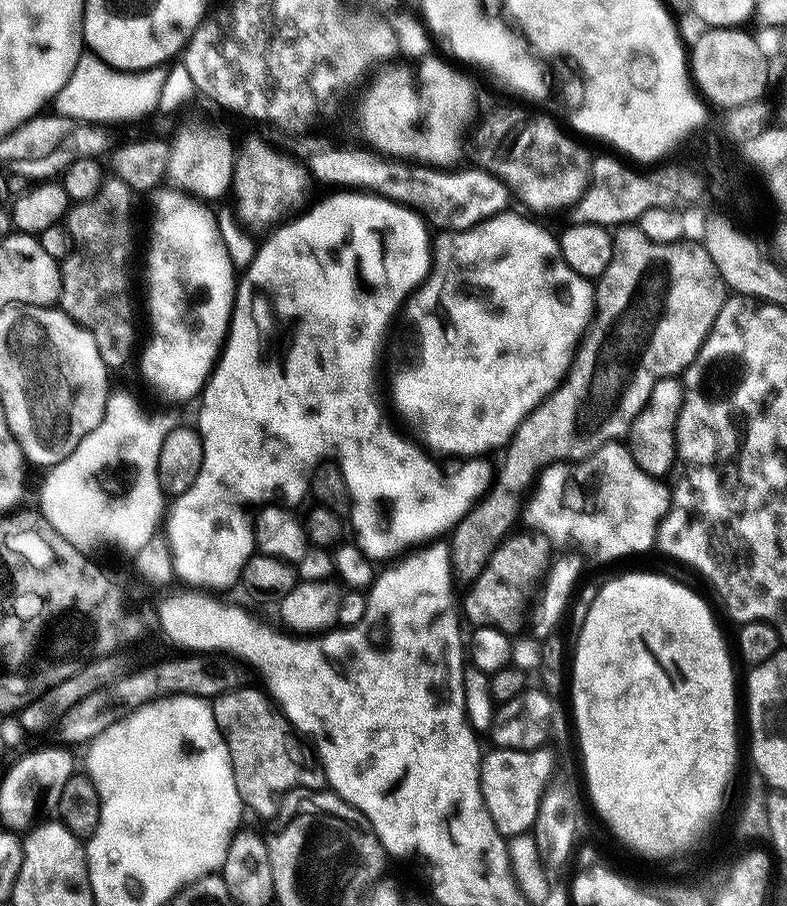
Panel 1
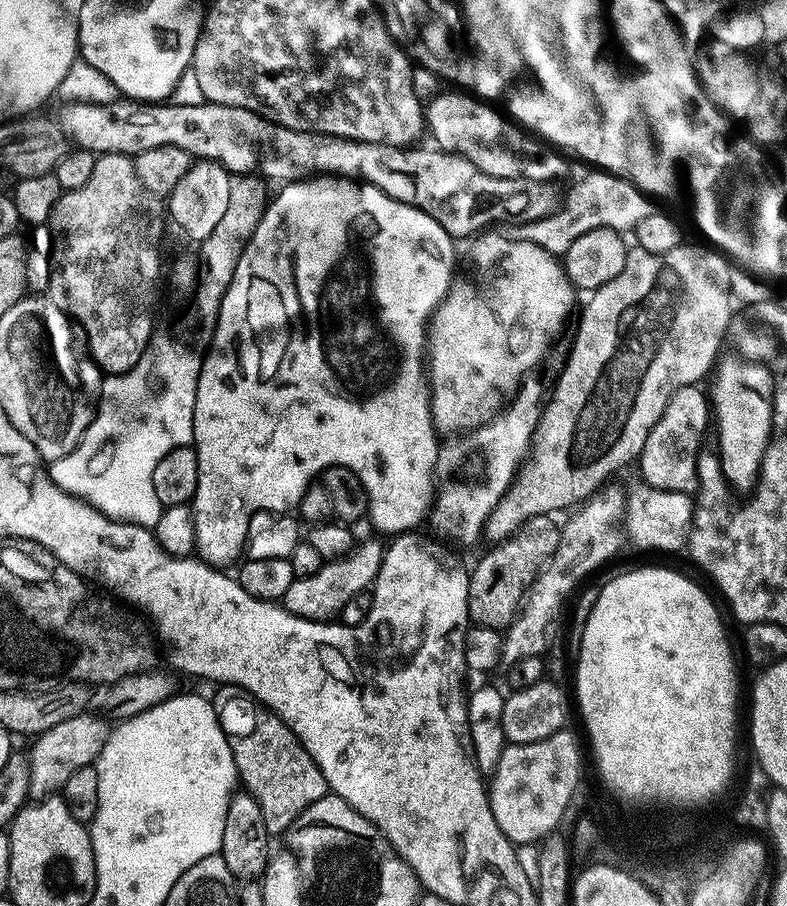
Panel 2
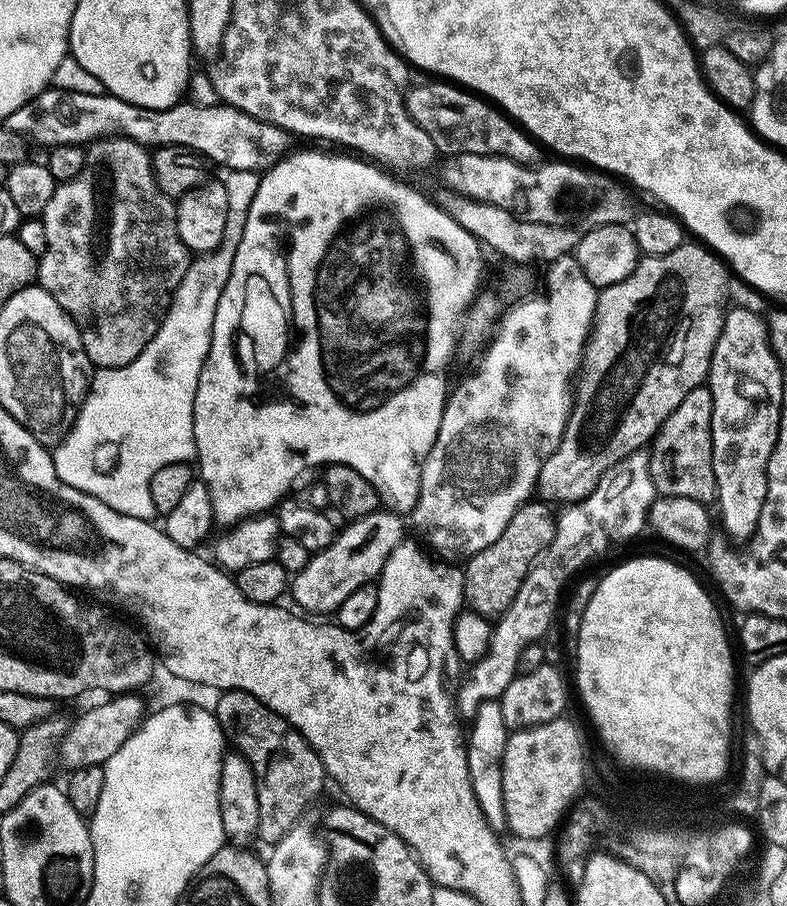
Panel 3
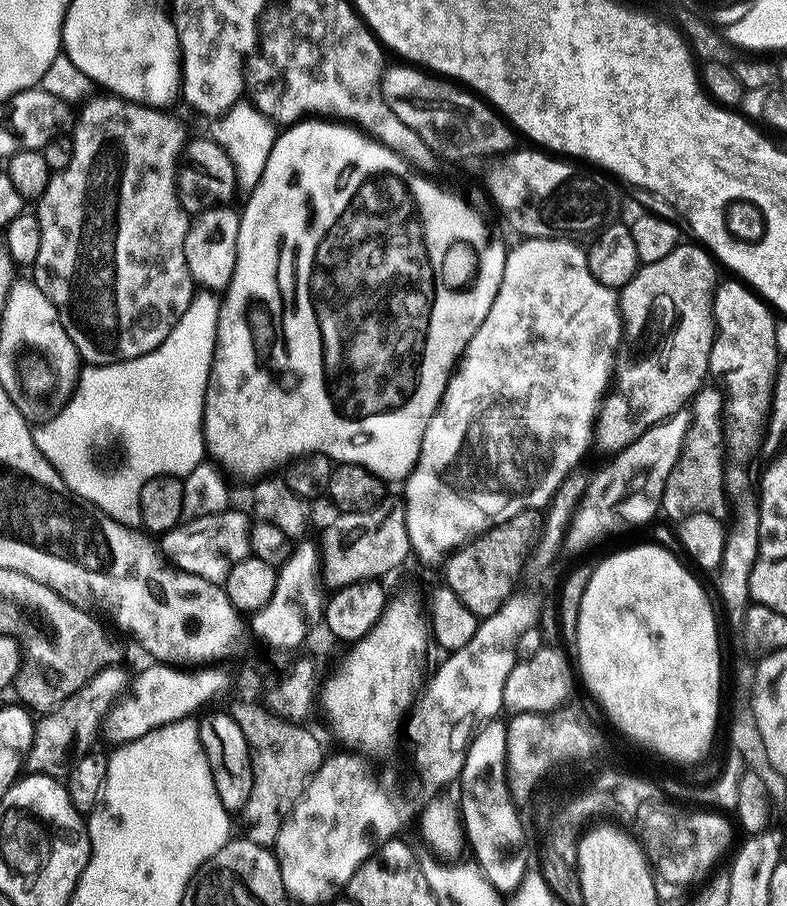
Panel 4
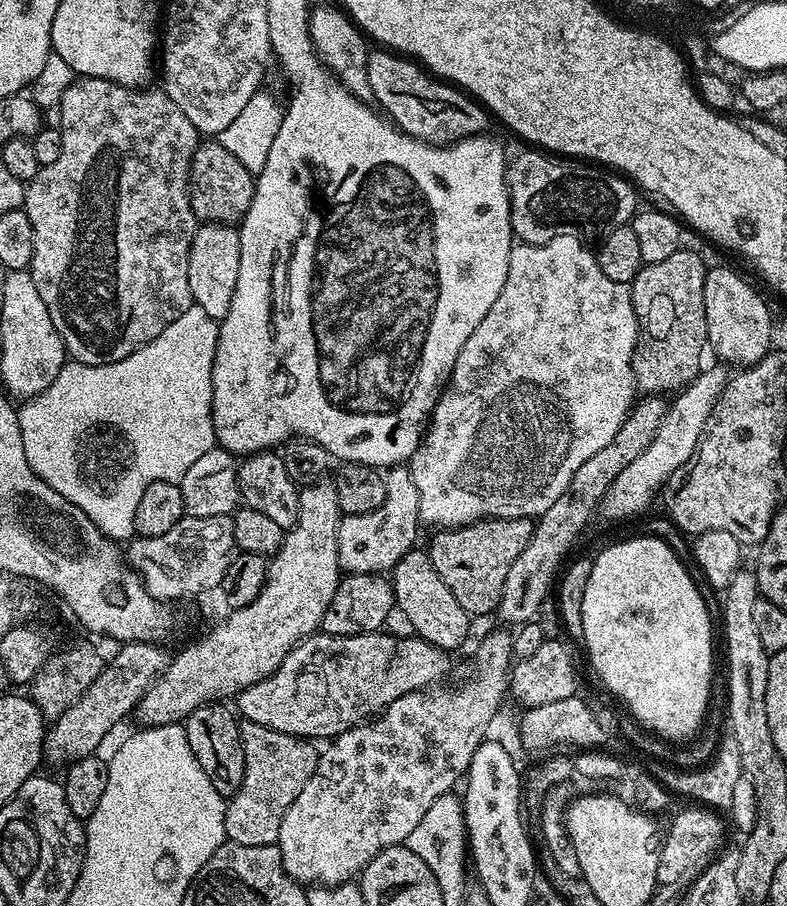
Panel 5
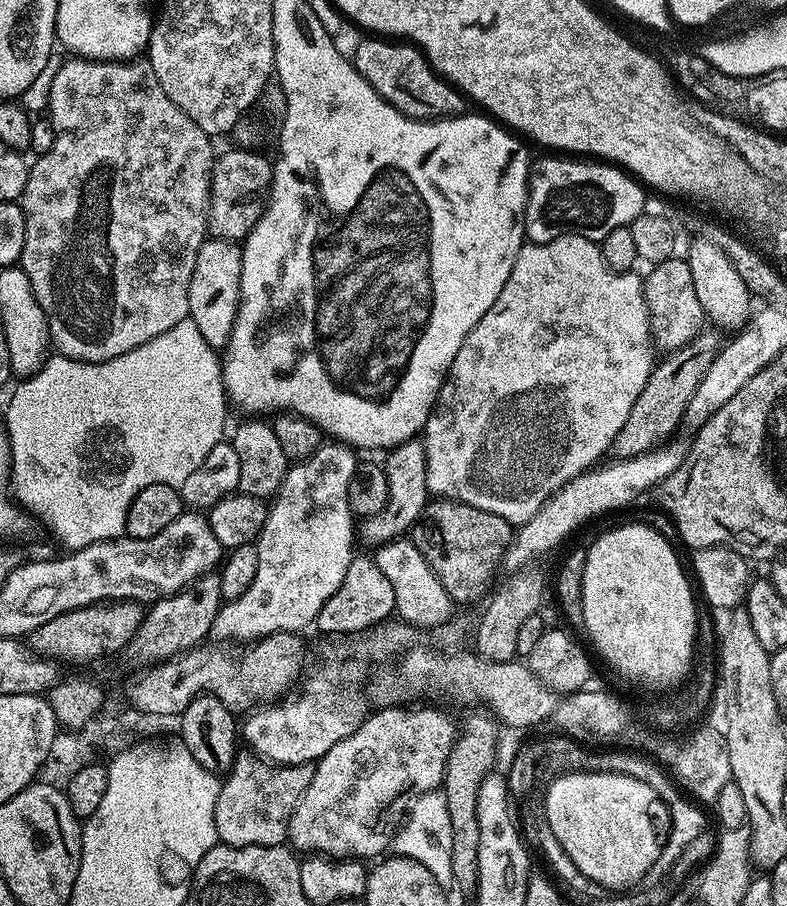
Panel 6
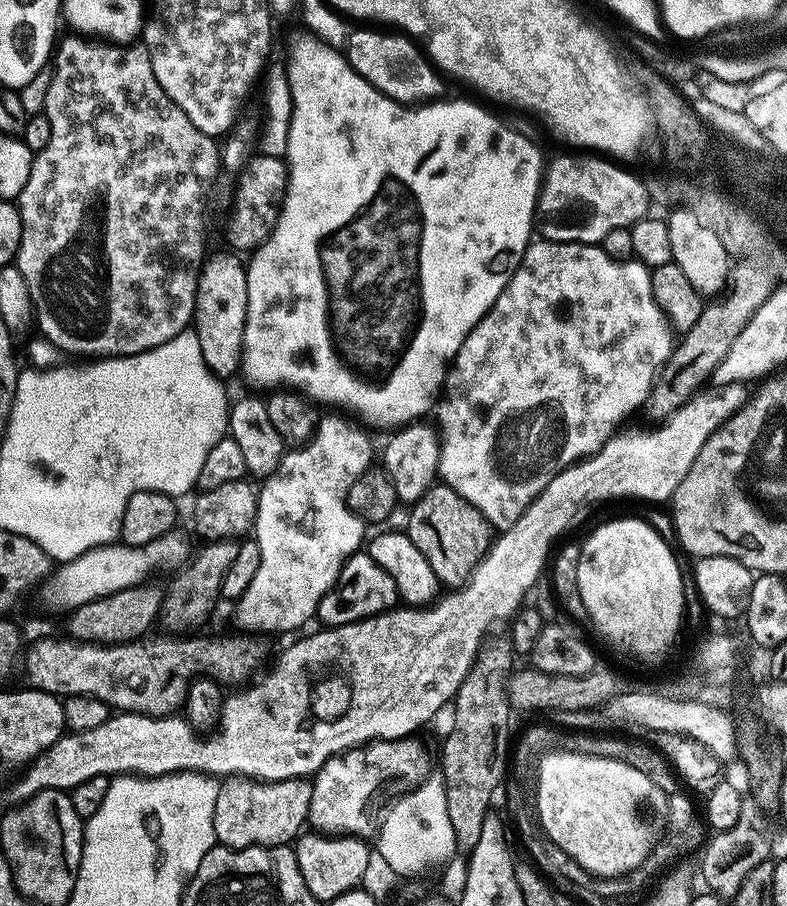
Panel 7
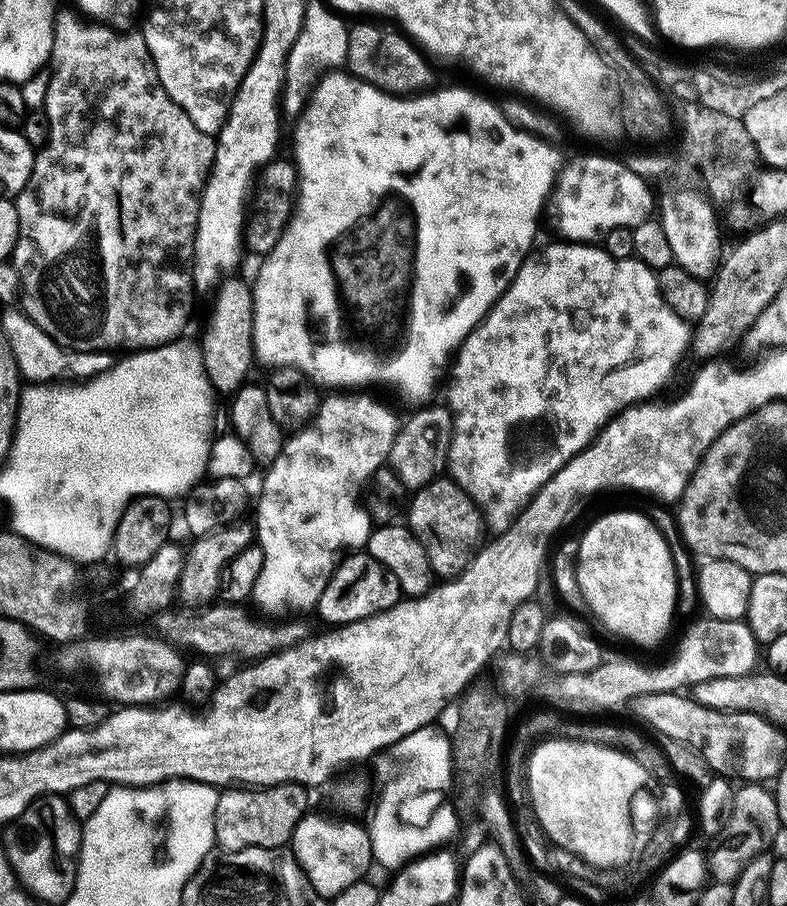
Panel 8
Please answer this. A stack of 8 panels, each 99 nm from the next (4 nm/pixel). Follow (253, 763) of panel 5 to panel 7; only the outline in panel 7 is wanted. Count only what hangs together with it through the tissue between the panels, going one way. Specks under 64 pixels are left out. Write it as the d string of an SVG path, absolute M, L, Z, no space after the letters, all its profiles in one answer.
M229 776L220 784L218 802L214 802L214 834L226 848L275 850L293 843L305 831L312 797L312 780L253 780L250 776Z

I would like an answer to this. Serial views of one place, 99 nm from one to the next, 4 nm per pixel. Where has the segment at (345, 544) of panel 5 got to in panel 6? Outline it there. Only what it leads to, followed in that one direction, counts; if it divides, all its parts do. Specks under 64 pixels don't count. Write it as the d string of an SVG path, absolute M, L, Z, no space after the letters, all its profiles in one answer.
M419 439L407 440L404 444L399 444L397 448L391 449L388 456L382 460L382 467L386 474L386 482L390 486L388 495L388 505L378 514L367 517L364 524L359 525L358 540L364 544L369 544L372 550L379 548L383 544L388 544L392 540L399 540L411 529L412 525L420 519L422 510L430 502L428 483L426 482L426 454L423 443Z

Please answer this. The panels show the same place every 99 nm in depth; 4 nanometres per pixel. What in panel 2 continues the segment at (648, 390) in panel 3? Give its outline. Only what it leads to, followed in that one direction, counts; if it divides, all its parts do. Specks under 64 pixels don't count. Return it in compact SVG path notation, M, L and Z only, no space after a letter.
M681 242L674 250L666 250L666 254L652 254L650 250L642 250L638 246L629 247L626 254L626 266L622 266L622 270L614 278L610 278L610 282L606 282L606 286L596 289L587 297L588 305L585 306L584 313L581 314L580 321L576 324L576 337L573 338L572 349L569 350L568 357L564 360L564 369L561 370L560 377L557 378L556 385L552 388L552 397L549 400L547 397L546 403L543 405L530 455L517 471L516 479L506 490L506 494L498 502L498 506L494 506L492 517L488 519L484 530L483 539L485 541L507 540L512 533L518 532L521 525L530 518L556 514L559 508L569 507L568 509L571 509L589 499L597 491L598 486L603 485L611 477L608 476L611 472L626 467L631 460L633 463L639 457L642 446L646 442L646 434L650 432L654 422L658 422L658 418L662 416L662 410L666 408L666 402L671 396L682 386L699 385L700 379L704 375L706 375L705 377L709 375L717 361L718 351L716 352L716 350L720 346L724 330L732 318L733 265L715 247L700 244Z

